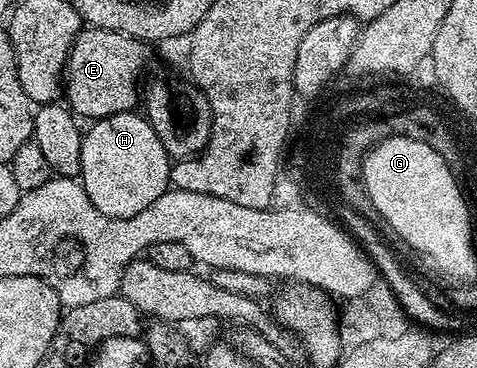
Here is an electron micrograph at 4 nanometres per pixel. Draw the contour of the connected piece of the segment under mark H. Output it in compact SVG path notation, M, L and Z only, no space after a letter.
M132 112L96 118L88 126L91 127L83 130L79 178L89 200L93 200L93 204L98 210L105 212L105 216L137 216L137 212L149 208L149 204L153 204L153 200L157 200L157 196L164 194L171 186L173 159L167 155L161 140L157 140L157 132L153 132L142 113Z

